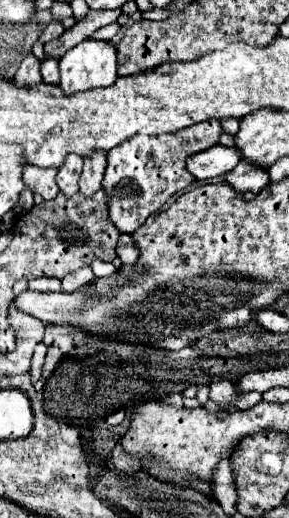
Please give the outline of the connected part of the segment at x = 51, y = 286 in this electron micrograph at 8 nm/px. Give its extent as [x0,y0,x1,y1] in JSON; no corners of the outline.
[29,278,61,292]

